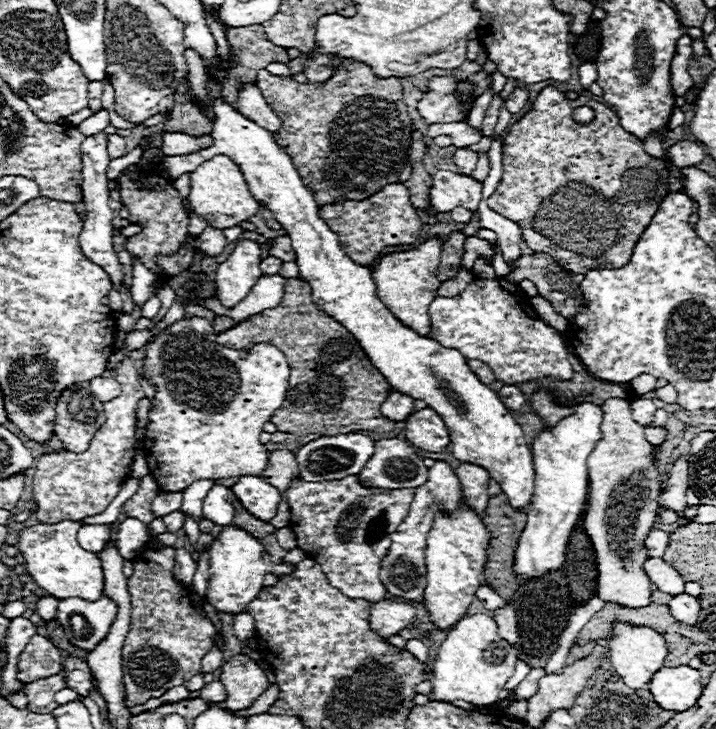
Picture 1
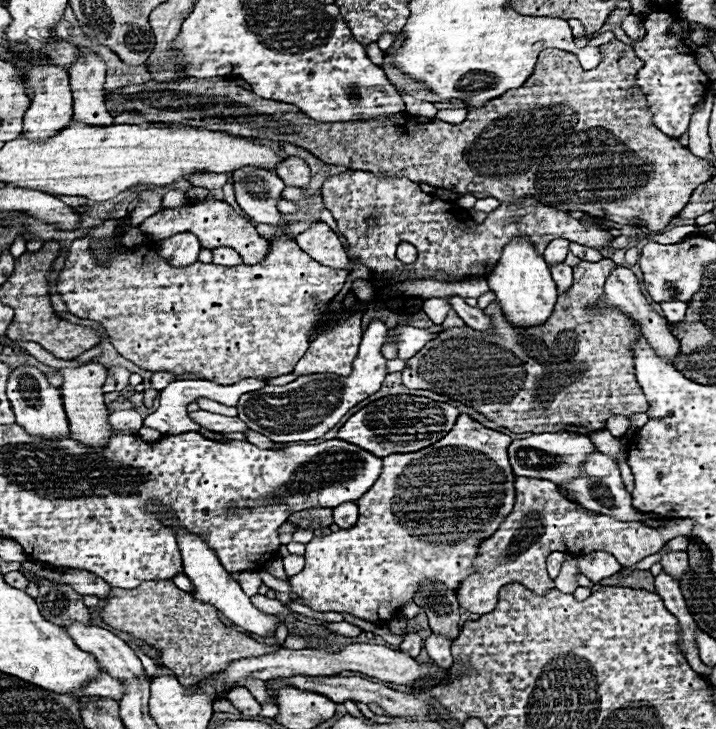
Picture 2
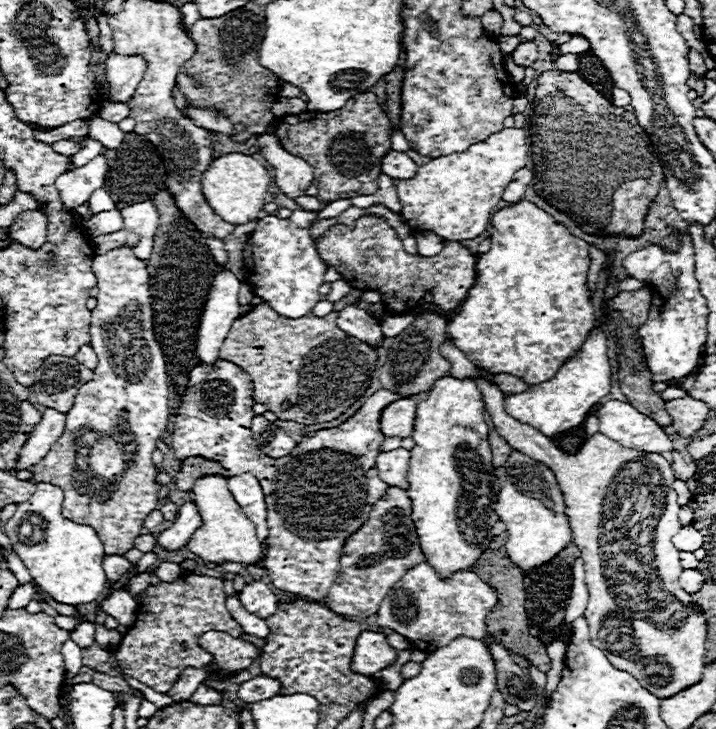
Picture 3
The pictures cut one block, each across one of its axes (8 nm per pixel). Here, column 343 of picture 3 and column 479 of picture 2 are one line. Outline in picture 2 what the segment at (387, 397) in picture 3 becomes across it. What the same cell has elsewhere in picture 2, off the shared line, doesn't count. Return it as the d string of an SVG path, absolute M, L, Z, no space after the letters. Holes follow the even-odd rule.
M460 414L454 428L444 436L444 440L438 440L436 444L432 444L432 448L422 448L422 450L410 452L410 454L390 454L390 456L386 456L384 458L384 472L380 474L380 480L376 480L376 484L356 502L358 508L360 508L358 522L348 530L338 530L338 532L332 532L330 536L312 538L306 544L306 554L304 554L306 566L304 566L302 572L298 572L296 576L290 578L292 592L296 596L300 596L304 606L310 606L314 612L344 612L344 614L352 614L352 616L356 616L360 620L380 624L380 626L388 624L400 612L400 608L406 602L414 602L414 594L418 592L420 584L442 582L442 584L446 584L448 590L456 592L458 586L464 582L464 578L468 578L468 576L472 576L476 572L474 570L474 560L478 556L480 544L500 528L500 524L506 520L506 516L514 508L514 496L516 496L514 480L516 480L516 476L514 476L514 472L510 468L510 462L508 462L508 444L510 442L512 442L512 438L508 434L490 430L490 428L482 426L480 422L472 420L468 414Z

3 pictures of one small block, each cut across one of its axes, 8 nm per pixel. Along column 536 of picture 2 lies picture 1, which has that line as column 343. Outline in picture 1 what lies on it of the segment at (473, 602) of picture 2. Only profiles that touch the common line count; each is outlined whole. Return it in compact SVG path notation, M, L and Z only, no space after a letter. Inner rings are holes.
M358 476L330 482L292 480L286 490L290 508L290 528L298 538L298 548L314 558L330 584L350 598L378 602L386 598L380 580L380 560L390 548L390 534L396 532L400 520L408 514L414 490L382 490L364 488Z

